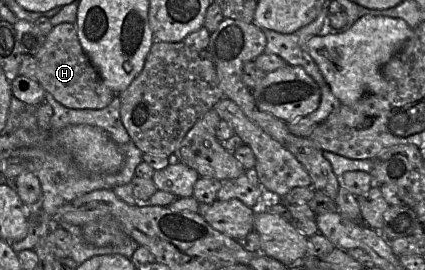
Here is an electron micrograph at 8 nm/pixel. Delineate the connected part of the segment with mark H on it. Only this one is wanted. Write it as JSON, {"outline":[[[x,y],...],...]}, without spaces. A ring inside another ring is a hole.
{"outline":[[[74,23],[53,27],[41,50],[35,56],[24,57],[19,75],[37,81],[57,102],[72,109],[103,109],[115,96],[84,52]]]}

